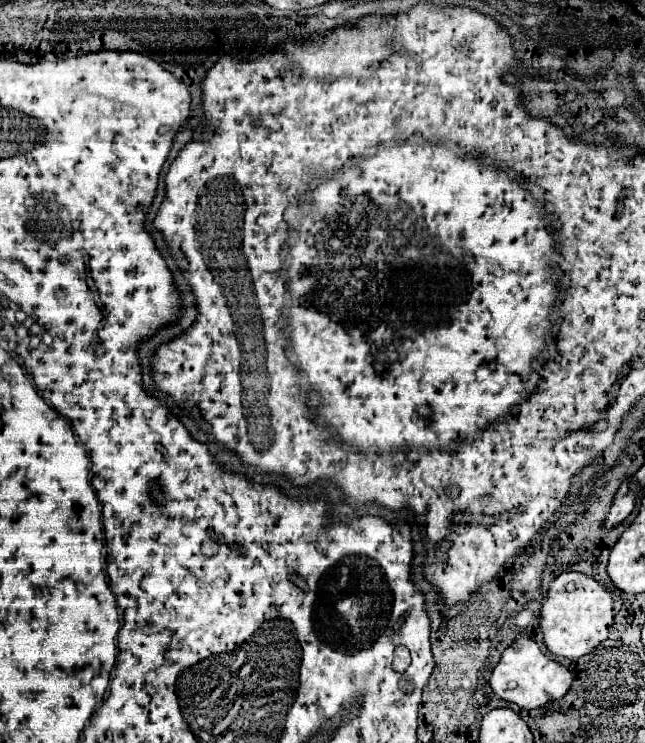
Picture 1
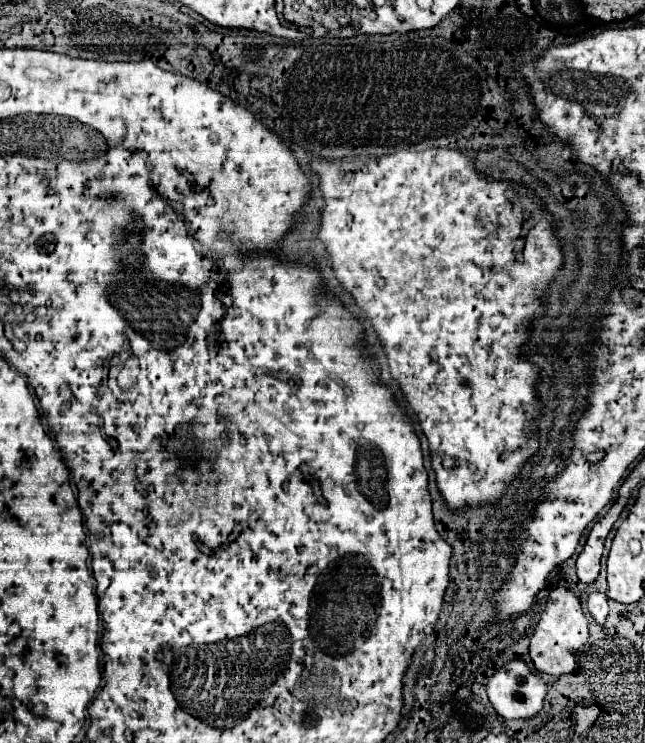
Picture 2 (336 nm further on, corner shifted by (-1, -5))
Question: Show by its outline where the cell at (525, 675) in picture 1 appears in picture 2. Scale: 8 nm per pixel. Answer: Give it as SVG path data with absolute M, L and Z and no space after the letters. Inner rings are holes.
M514 659L490 677L486 691L488 691L488 699L494 707L494 711L500 717L504 717L504 719L530 719L542 709L542 703L546 697L546 683L538 675L534 675L524 661Z

